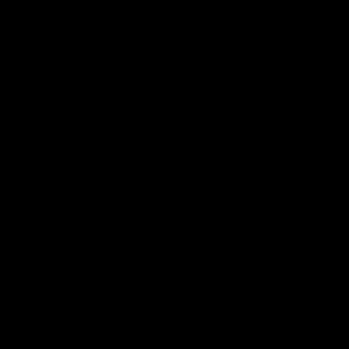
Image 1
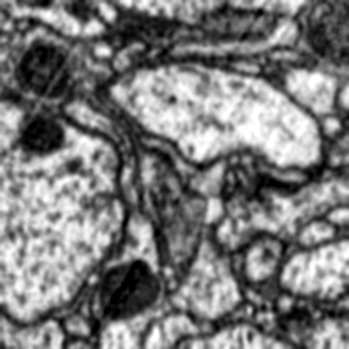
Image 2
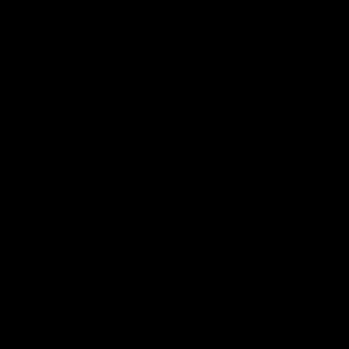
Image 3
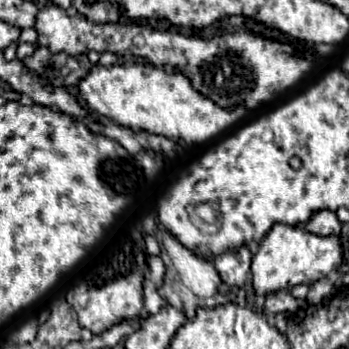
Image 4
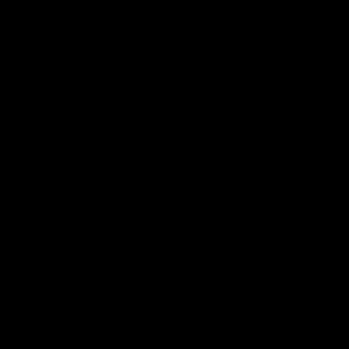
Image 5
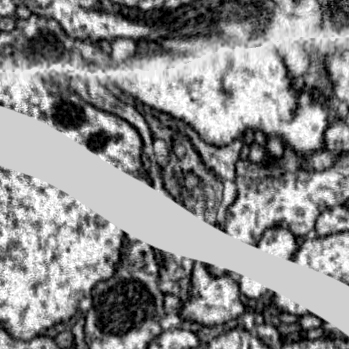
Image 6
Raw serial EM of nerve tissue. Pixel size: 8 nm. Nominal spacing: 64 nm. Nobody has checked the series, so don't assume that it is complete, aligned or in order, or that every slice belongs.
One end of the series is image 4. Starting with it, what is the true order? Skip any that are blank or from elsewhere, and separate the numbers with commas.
4, 6, 2

